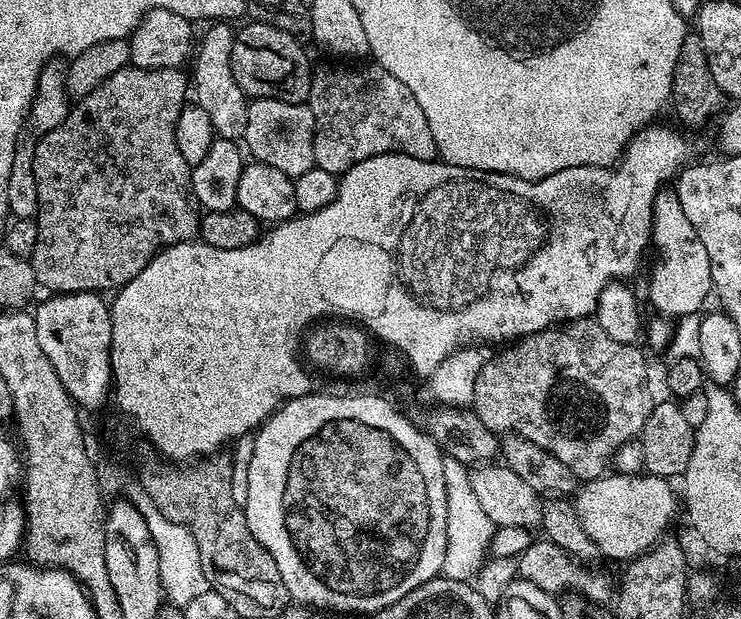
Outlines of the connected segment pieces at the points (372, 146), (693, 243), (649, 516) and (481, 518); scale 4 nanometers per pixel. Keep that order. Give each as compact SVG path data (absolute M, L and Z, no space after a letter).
M368 62L365 68L317 67L306 103L314 114L314 158L322 170L343 174L366 158L391 152L437 159L434 134L430 134L422 106L390 70L378 63Z
M663 188L655 198L652 208L652 238L656 258L648 284L651 304L660 313L672 318L671 320L699 313L703 309L702 304L708 296L711 297L714 290L710 256L673 189Z
M608 472L598 479L585 481L577 489L573 508L602 556L631 562L661 541L662 534L676 516L680 500L669 484L660 476Z
M451 458L444 461L444 477L446 478L446 558L443 575L449 580L471 581L485 560L489 559L489 548L496 525L486 518L486 510L478 503L474 494L474 486L470 486L469 465Z

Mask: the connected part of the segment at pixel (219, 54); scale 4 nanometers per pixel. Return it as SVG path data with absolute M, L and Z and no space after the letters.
M213 23L209 27L212 29L201 40L199 37L198 47L194 52L194 63L191 65L192 72L190 71L190 92L194 97L194 103L206 110L210 126L214 126L217 137L221 140L239 141L246 130L246 114L250 100L244 95L242 86L238 86L238 78L234 78L230 62L234 46L234 28L228 24L231 23Z

